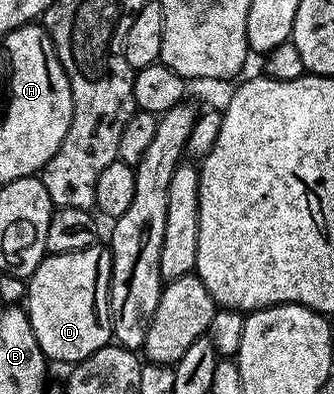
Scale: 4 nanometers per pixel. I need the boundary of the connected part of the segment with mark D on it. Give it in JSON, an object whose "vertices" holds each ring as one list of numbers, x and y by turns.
{"vertices":[[94,245,87,249,79,249,71,253,52,253,46,254,41,260,40,265,35,269,33,275,27,279,27,310,29,312,29,320,31,321,31,329,35,333,35,337,39,341,39,349,44,353,46,360,57,363,69,363,68,365,76,365,84,361,87,357,91,357,91,353,95,353,99,349,110,346,113,339,113,320,109,314,109,287,113,283,113,253,108,246]]}

